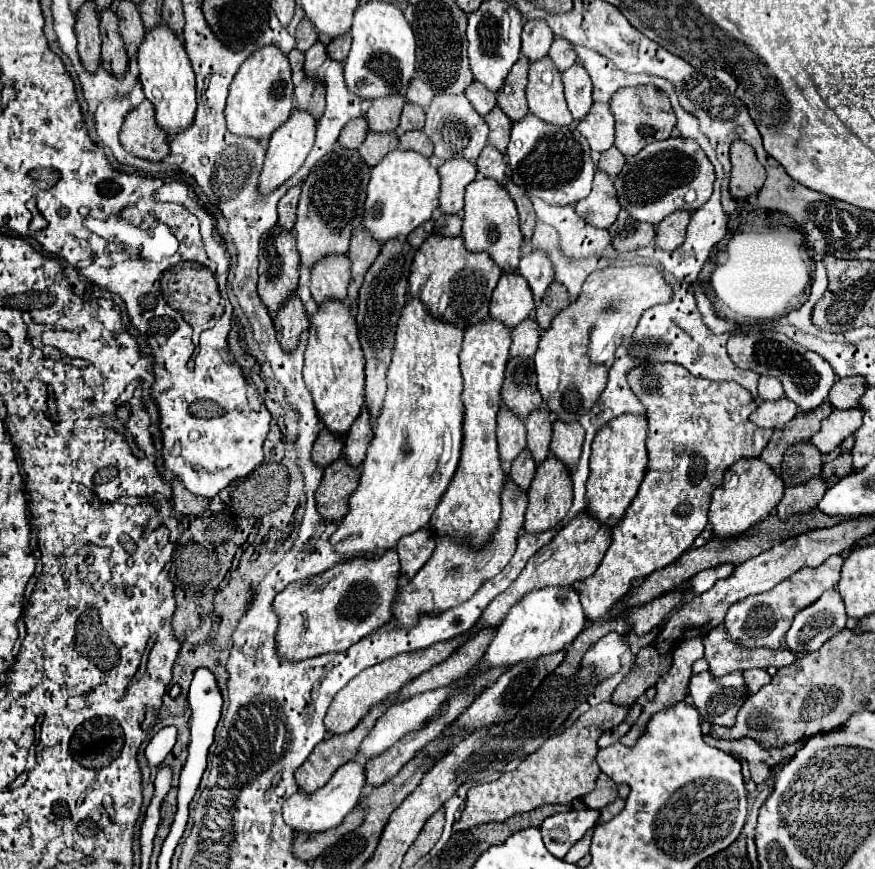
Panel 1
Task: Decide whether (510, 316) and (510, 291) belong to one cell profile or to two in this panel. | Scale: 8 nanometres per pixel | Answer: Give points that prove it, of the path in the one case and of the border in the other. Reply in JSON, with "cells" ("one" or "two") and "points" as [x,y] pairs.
{"cells":"one","points":[[515,302]]}

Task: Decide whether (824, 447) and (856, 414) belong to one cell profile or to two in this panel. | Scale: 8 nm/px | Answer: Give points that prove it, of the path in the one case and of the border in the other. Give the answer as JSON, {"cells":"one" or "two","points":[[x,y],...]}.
{"cells":"one","points":[[840,430]]}

